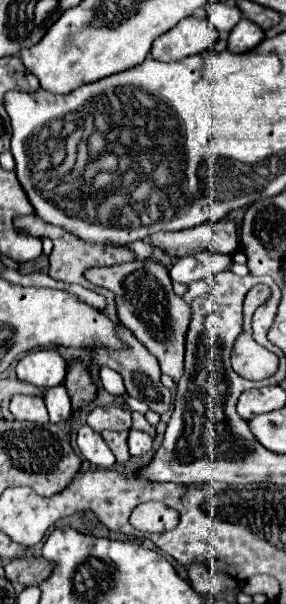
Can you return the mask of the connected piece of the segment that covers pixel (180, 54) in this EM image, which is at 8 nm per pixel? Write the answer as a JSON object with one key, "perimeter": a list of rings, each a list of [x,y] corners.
{"perimeter":[[[190,16],[156,38],[150,54],[162,62],[174,62],[192,54],[202,54],[212,46],[214,40],[216,28],[210,24],[210,20]]]}

